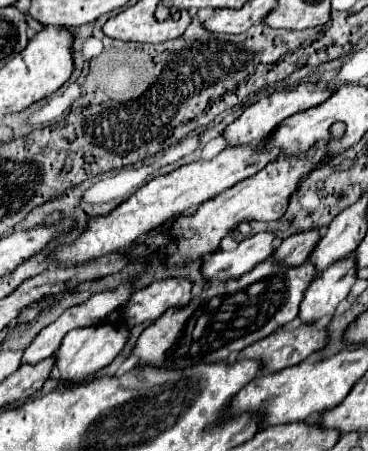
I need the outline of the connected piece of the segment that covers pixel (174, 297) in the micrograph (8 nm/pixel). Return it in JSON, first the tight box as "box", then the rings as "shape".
{"box":[124,277,194,327],"shape":[[[170,277],[138,289],[124,307],[126,323],[132,327],[144,321],[156,321],[166,309],[184,307],[192,297],[192,287],[194,283],[190,279]]]}

